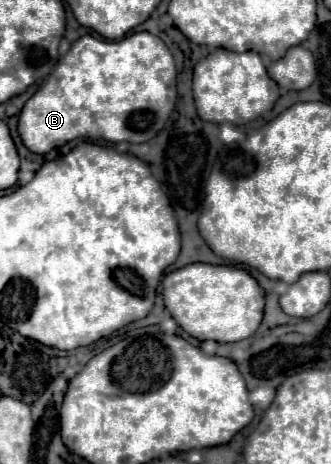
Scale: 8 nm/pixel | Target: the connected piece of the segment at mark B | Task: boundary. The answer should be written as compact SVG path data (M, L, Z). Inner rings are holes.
M134 32L122 40L108 42L82 36L68 54L58 60L46 84L24 104L18 118L18 132L30 152L46 154L50 148L76 138L104 138L108 142L148 142L166 124L176 104L176 66L166 44L150 32Z

